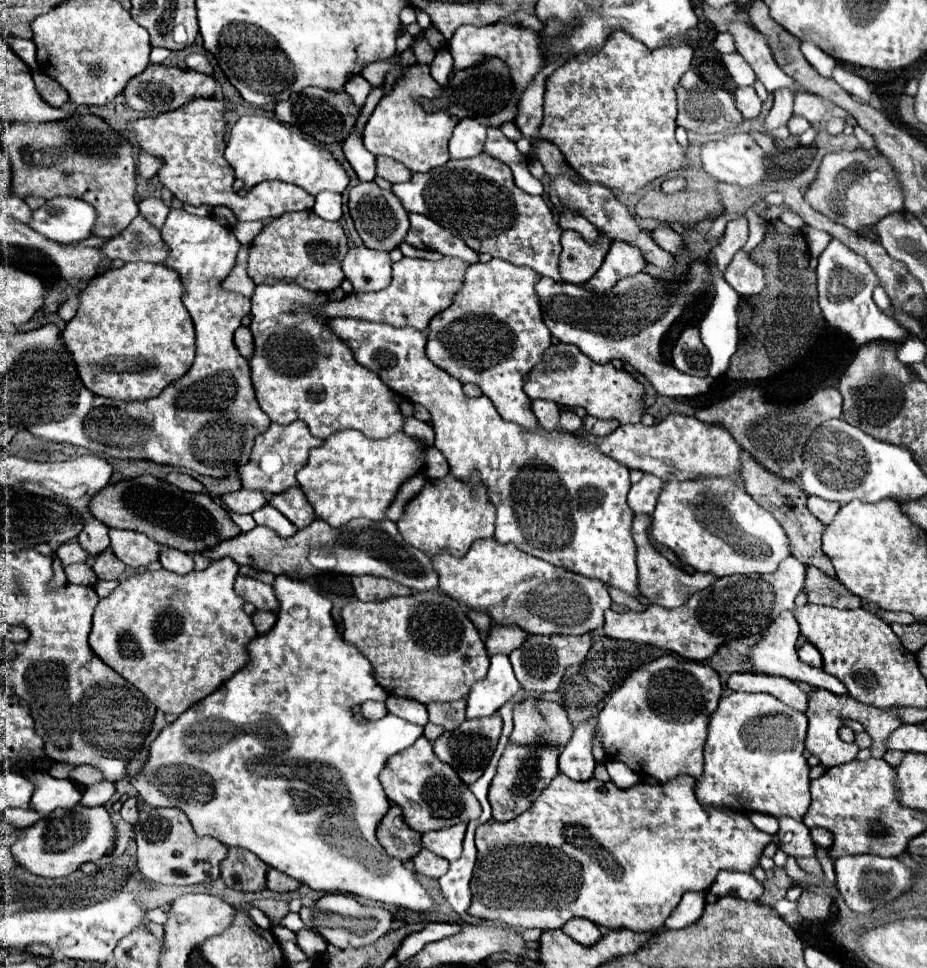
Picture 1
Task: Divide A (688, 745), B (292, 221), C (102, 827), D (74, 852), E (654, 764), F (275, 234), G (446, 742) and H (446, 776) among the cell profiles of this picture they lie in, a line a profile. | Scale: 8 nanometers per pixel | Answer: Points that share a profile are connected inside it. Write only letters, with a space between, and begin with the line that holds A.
A E
B F
C D
G
H

